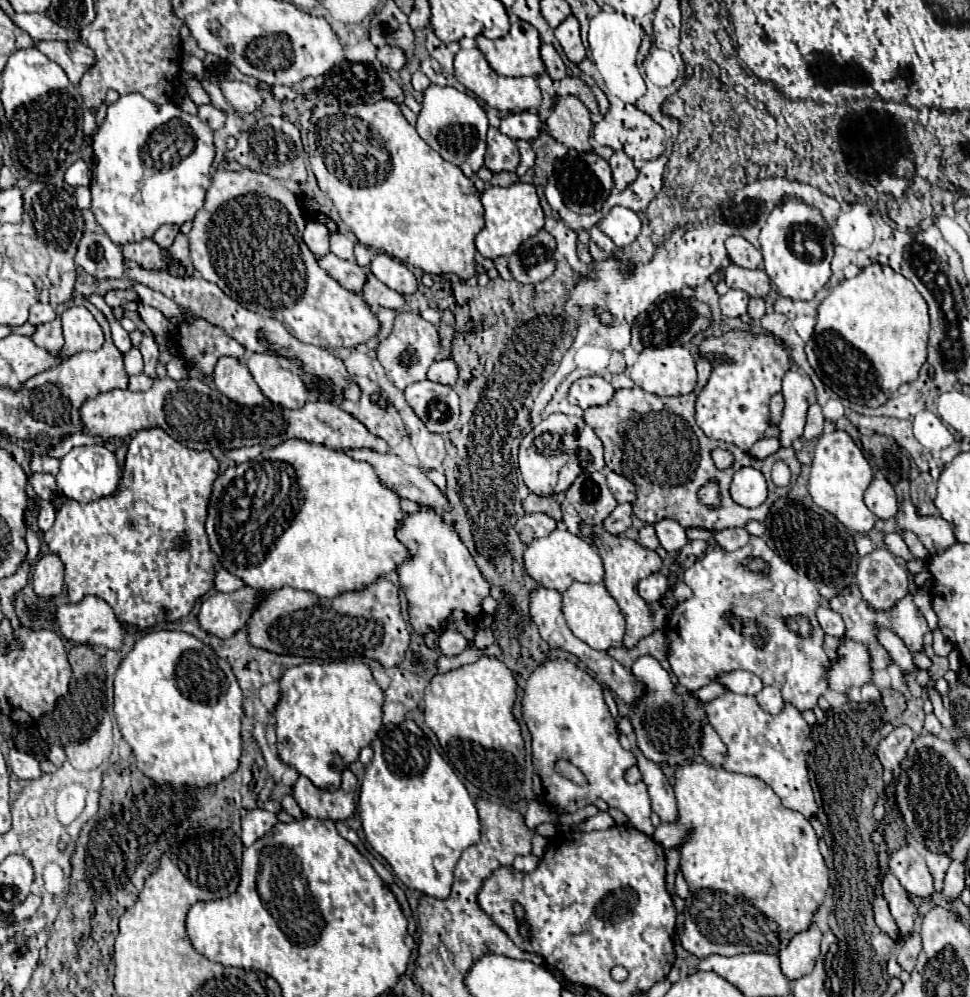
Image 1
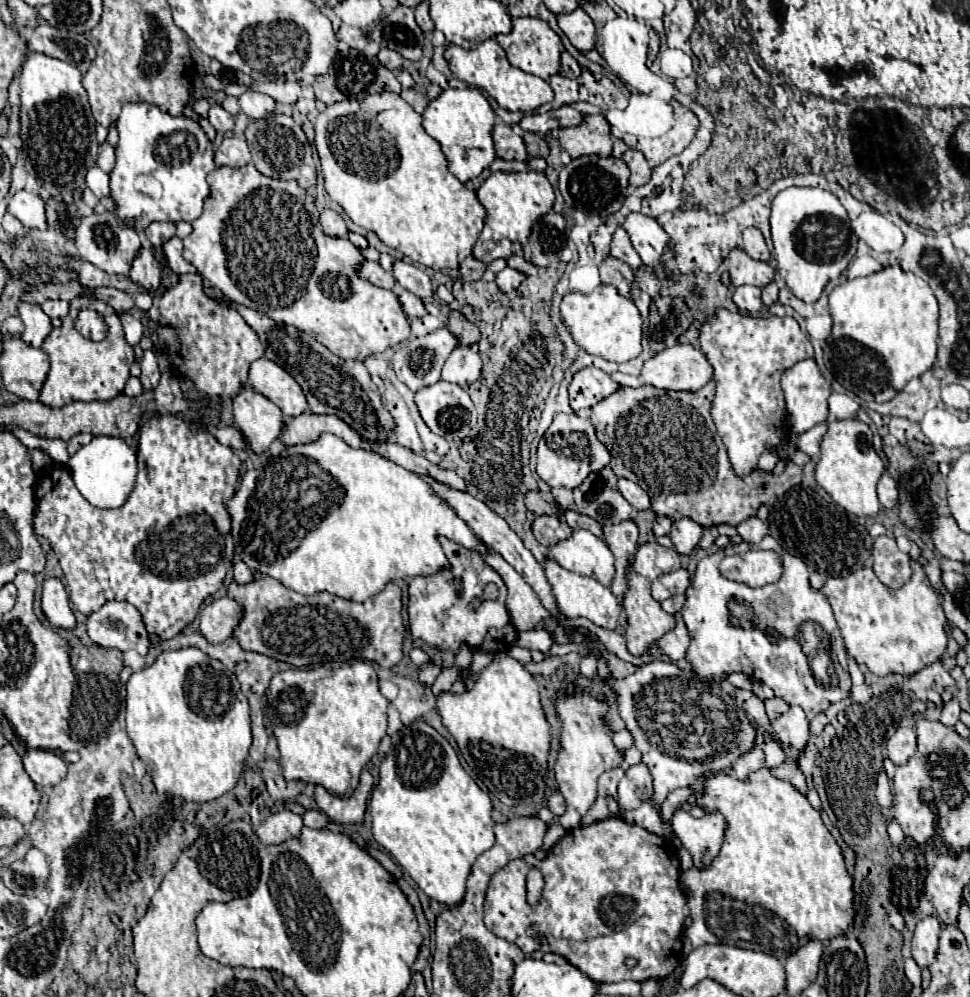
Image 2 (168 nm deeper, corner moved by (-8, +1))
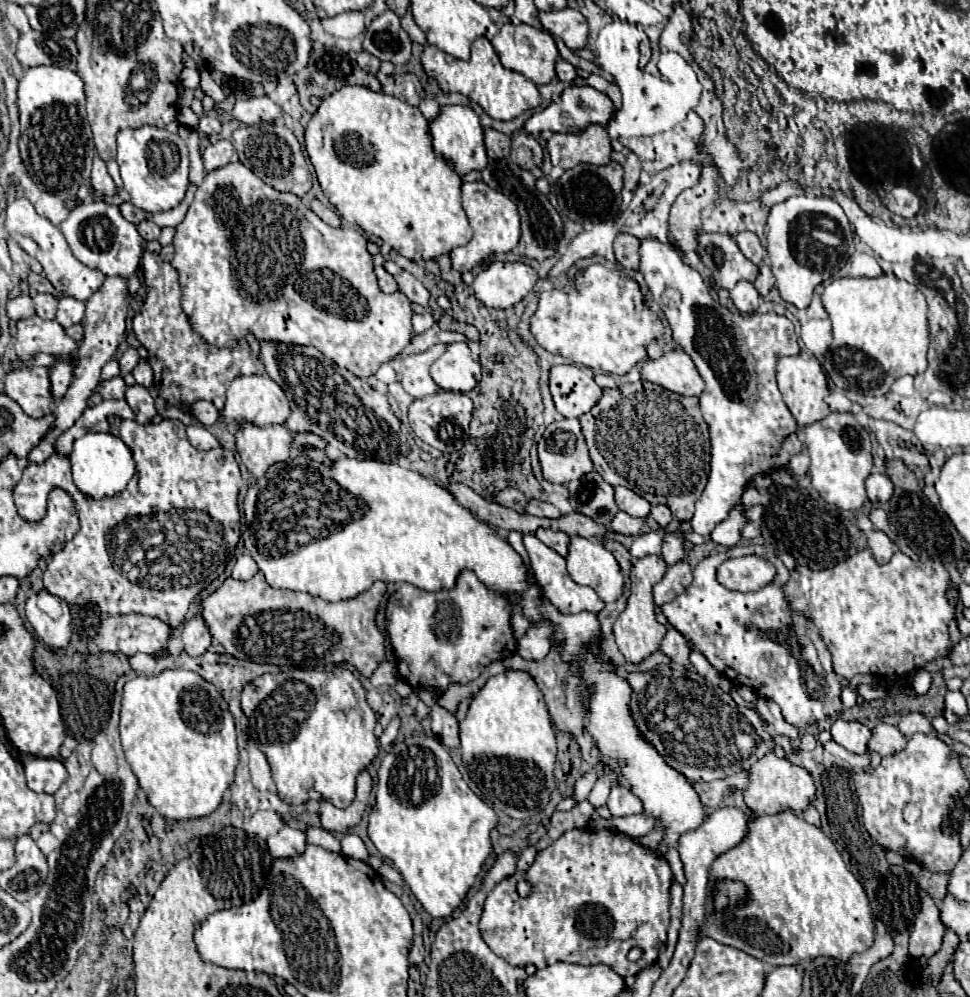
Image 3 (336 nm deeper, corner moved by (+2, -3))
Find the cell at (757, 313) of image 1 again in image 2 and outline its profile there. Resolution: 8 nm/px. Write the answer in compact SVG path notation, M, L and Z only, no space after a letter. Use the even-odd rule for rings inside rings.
M770 282L768 286L762 288L762 302L764 302L764 306L770 306L776 300L778 300L778 286L776 286L776 282Z

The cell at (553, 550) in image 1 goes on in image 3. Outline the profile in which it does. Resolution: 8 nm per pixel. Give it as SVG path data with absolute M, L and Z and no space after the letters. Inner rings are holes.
M572 536L568 544L568 574L576 584L590 586L604 602L614 602L622 594L622 574L616 558L602 544Z

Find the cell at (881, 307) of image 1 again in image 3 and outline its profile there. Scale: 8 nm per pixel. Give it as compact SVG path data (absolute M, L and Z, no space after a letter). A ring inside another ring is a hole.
M894 274L878 278L838 278L822 294L822 304L832 322L832 344L824 356L824 372L844 390L862 396L884 396L900 376L926 370L928 302L918 290Z

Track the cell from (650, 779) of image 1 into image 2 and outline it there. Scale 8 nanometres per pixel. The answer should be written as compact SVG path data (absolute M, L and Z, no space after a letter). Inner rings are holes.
M676 810L672 816L672 828L682 846L692 854L694 868L702 870L710 866L722 848L726 820L718 812L706 814L702 818L692 818L688 812Z

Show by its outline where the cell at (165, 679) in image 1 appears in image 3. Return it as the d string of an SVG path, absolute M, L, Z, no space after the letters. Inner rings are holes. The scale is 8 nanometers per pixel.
M164 670L158 676L136 676L128 680L120 710L120 740L148 802L168 820L202 818L214 812L232 784L234 768L239 762L234 718L226 700L214 684L190 670Z

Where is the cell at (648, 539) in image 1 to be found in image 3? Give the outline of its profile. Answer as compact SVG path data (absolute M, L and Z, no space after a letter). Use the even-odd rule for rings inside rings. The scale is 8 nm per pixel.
M652 506L650 516L652 516L652 518L658 522L658 526L662 526L662 528L666 528L666 526L672 522L672 514L670 514L668 506Z

